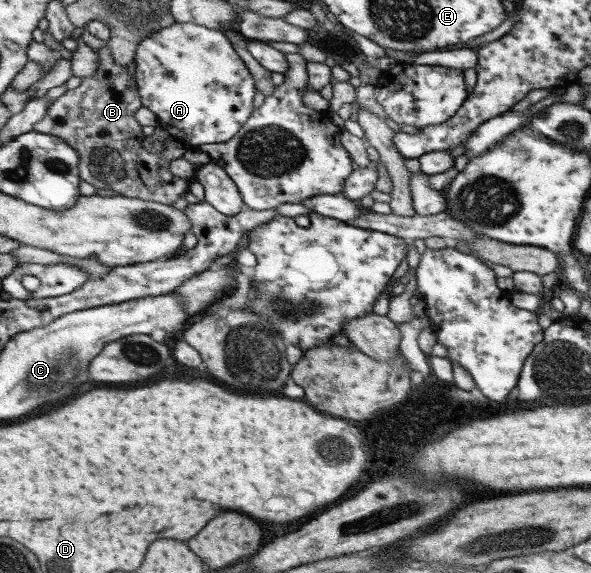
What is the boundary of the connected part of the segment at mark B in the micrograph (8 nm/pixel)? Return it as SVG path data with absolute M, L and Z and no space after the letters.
M100 47L95 51L98 55L98 65L93 76L81 78L79 87L66 90L61 97L51 102L45 117L35 123L31 131L63 139L63 142L77 154L78 176L96 189L110 189L120 196L139 198L162 205L173 204L188 192L190 180L171 175L167 169L169 161L163 159L156 149L150 151L142 149L144 135L141 126L134 119L134 112L142 107L135 77L127 75L127 67L114 62L106 47Z

